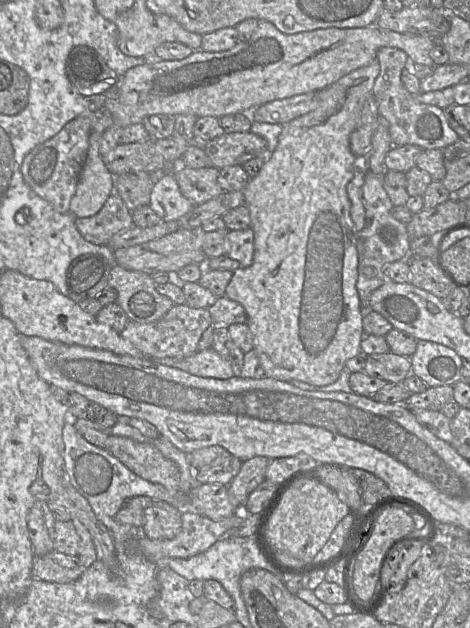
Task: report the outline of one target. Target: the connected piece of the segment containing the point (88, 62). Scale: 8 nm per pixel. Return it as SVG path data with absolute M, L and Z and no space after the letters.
M81 45L70 51L66 73L83 97L106 92L120 78L94 49Z

